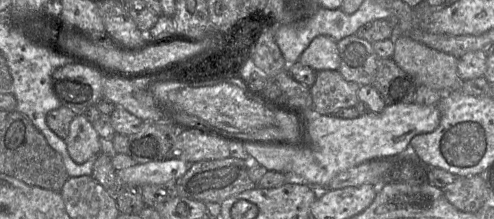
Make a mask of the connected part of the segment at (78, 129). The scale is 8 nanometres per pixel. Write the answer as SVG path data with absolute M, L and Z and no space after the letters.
M77 114L70 123L65 142L70 157L82 164L101 153L100 136L84 115Z

